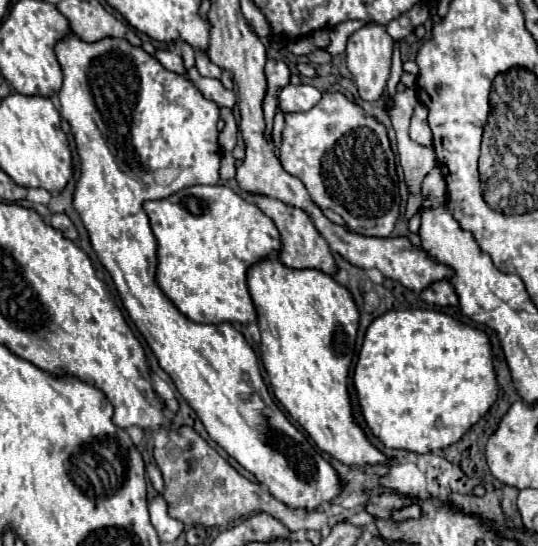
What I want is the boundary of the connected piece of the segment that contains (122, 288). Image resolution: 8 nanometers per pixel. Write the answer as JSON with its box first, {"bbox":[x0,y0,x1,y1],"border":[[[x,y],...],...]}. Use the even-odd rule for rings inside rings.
{"bbox":[55,33,343,511],"border":[[[67,33],[61,41],[55,43],[55,55],[63,69],[63,85],[59,89],[61,115],[73,129],[81,163],[81,173],[73,191],[73,207],[89,231],[91,245],[101,265],[113,277],[113,283],[131,321],[149,343],[161,369],[173,379],[177,391],[199,415],[211,439],[217,441],[237,463],[251,471],[275,499],[291,509],[305,511],[315,511],[323,503],[333,501],[343,489],[339,473],[331,467],[329,461],[321,457],[315,447],[309,445],[307,437],[275,405],[263,383],[255,351],[245,341],[245,337],[231,323],[193,323],[155,285],[157,241],[153,237],[149,219],[143,213],[143,201],[163,199],[191,185],[219,183],[219,105],[205,99],[189,79],[167,71],[157,61],[157,57],[145,53],[141,47],[131,45],[127,39],[103,37],[99,41],[87,43],[81,41],[75,33]],[[159,169],[175,169],[175,179],[155,181],[153,171]]]}

